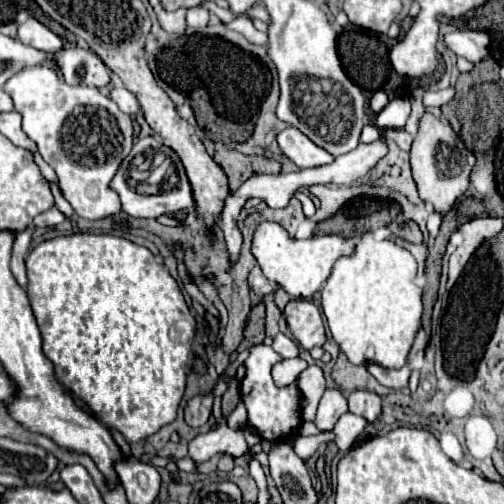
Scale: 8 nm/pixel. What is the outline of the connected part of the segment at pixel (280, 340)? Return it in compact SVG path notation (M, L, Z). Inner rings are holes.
M276 334L272 348L282 358L294 358L294 356L298 356L298 350L300 350L298 344L294 344L294 340L290 340L286 334Z

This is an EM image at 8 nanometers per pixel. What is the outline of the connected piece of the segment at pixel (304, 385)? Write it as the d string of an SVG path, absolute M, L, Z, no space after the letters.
M308 366L300 376L298 376L298 388L306 394L308 406L302 410L302 418L312 422L316 414L316 404L320 402L324 390L326 390L326 378L318 366Z

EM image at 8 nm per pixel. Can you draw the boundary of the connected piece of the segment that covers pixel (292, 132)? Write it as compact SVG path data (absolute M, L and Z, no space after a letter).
M288 126L282 132L278 132L278 146L282 154L290 158L298 168L316 168L316 166L330 164L334 160L332 154L316 146L294 126Z

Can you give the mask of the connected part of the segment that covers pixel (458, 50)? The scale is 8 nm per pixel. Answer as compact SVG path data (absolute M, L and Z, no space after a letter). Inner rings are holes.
M458 30L444 36L444 46L448 46L456 56L476 64L490 54L490 36L480 30Z

